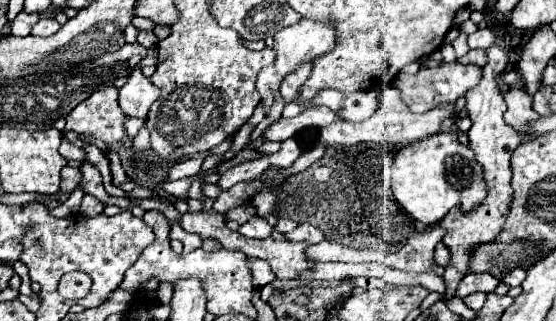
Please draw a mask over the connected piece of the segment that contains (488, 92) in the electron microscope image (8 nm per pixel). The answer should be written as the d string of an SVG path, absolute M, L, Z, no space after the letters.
M498 45L488 47L486 49L486 65L482 67L482 81L476 87L472 87L470 91L466 91L466 95L464 95L466 109L468 109L470 121L472 121L472 127L468 131L470 149L474 151L478 163L482 163L484 171L486 171L486 181L490 183L490 195L486 197L486 203L482 203L482 207L478 207L478 211L468 211L466 215L462 215L462 211L450 211L450 215L446 215L446 219L440 221L440 227L446 229L444 245L450 249L450 255L452 255L452 261L444 271L448 299L454 297L454 291L456 291L460 279L468 273L466 263L468 263L470 247L474 247L474 243L494 241L496 235L502 231L502 225L504 225L508 209L510 209L510 199L512 199L510 159L512 159L514 149L520 145L520 135L504 121L506 103L500 93L498 79L504 75L506 65L508 65L508 55L504 53L504 49Z

